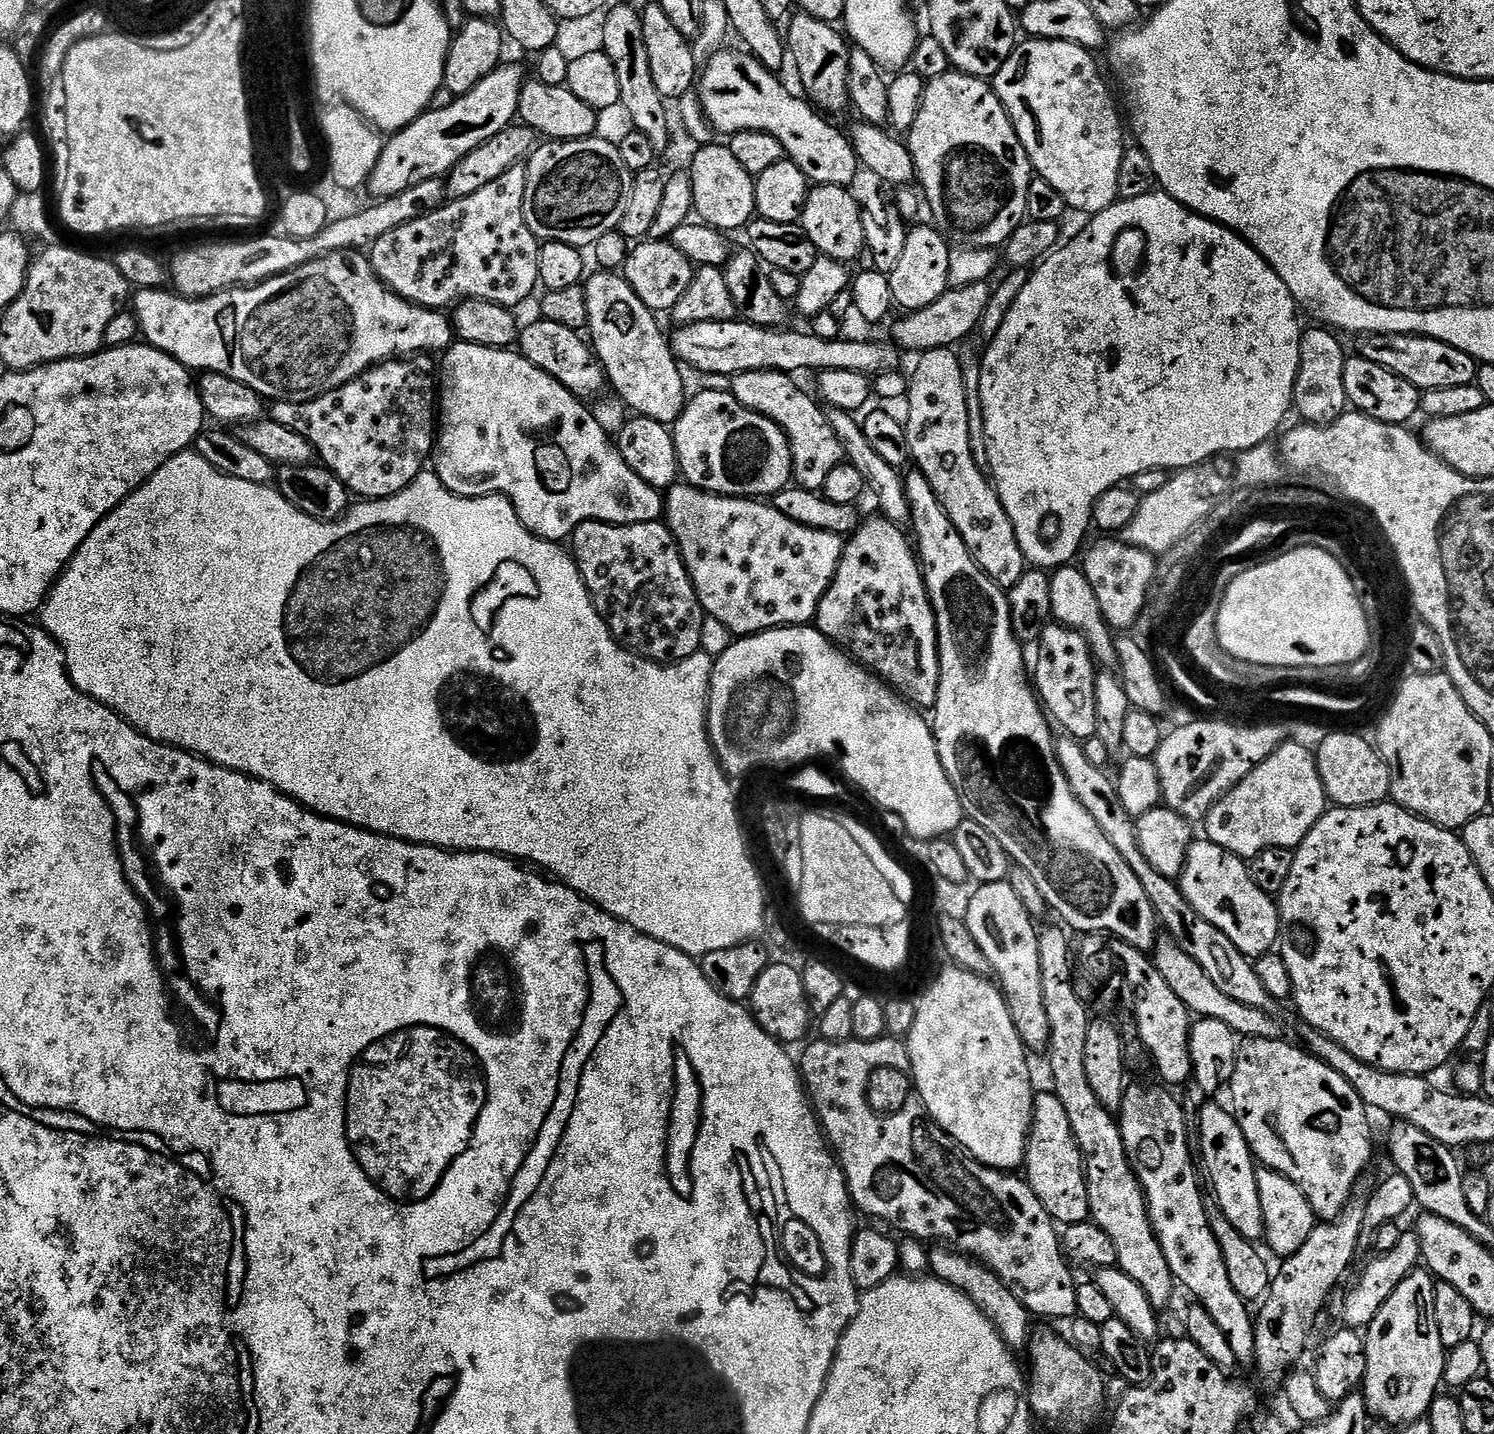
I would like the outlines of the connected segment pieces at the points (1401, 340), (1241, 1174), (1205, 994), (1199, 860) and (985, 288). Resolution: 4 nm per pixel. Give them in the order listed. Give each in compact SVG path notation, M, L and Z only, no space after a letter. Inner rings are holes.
M1407 332L1368 334L1361 340L1364 341L1358 348L1359 355L1378 362L1378 366L1386 366L1386 370L1406 378L1406 382L1410 382L1415 388L1423 390L1442 386L1466 386L1476 379L1478 361L1470 354L1441 340Z
M1206 1103L1198 1118L1200 1130L1200 1152L1204 1168L1214 1189L1226 1218L1233 1222L1234 1228L1246 1239L1258 1242L1264 1237L1261 1199L1257 1192L1256 1160L1249 1150L1249 1144L1238 1126L1235 1115L1224 1105Z
M1171 938L1157 939L1155 956L1154 971L1166 978L1166 986L1170 986L1170 990L1174 990L1178 998L1182 998L1193 1017L1226 1022L1226 1026L1230 1026L1230 1030L1236 1033L1237 1037L1249 1040L1279 1040L1285 1035L1284 1028L1275 1020L1275 1015L1252 1006L1242 1006L1242 1002L1234 1002L1230 994L1222 994L1222 990L1218 990L1218 986L1214 986L1210 978L1206 978L1202 966L1198 966L1198 962L1194 962L1194 958L1183 952Z
M1193 839L1188 848L1184 868L1181 869L1178 883L1180 893L1186 902L1210 926L1222 930L1241 954L1249 958L1267 956L1277 947L1280 939L1280 909L1277 901L1258 886L1248 873L1248 865L1241 857L1227 852L1213 840Z
M986 282L952 288L943 292L933 304L917 312L908 312L896 324L895 343L901 349L952 348L965 341L978 327L985 308L989 304L991 285Z

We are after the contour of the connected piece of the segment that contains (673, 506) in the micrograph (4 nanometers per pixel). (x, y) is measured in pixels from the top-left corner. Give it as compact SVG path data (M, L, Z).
M677 482L667 489L664 516L680 547L698 602L711 619L713 616L722 627L729 628L733 637L754 636L770 628L808 626L815 621L818 606L844 553L845 541L837 533L802 526L786 518L771 503L756 498L717 496L687 482Z

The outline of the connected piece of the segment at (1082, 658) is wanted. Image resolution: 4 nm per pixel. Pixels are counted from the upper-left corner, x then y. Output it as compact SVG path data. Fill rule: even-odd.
M1057 622L1041 631L1038 639L1040 653L1036 656L1034 691L1047 715L1065 728L1067 735L1083 742L1096 734L1094 722L1094 686L1096 668L1088 637L1075 628Z

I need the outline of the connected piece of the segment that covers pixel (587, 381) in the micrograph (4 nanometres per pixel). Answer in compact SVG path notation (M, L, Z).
M536 318L533 324L528 324L525 328L523 325L519 329L518 351L531 364L550 374L562 386L566 386L566 390L570 390L585 402L591 401L591 396L598 395L606 388L604 367L596 359L589 341L580 332L570 330L570 326Z

